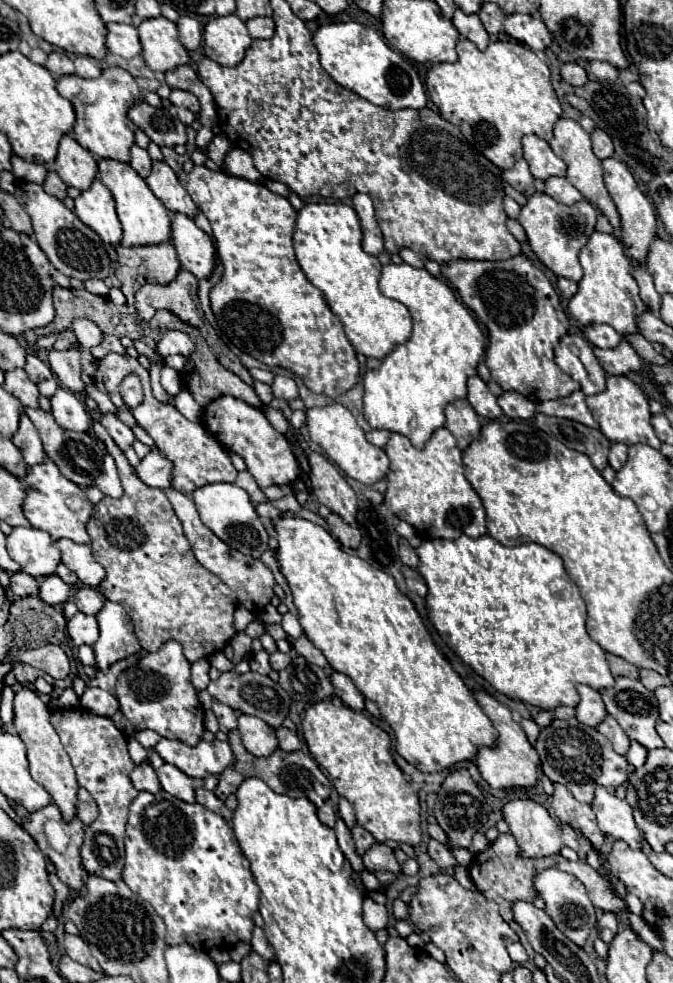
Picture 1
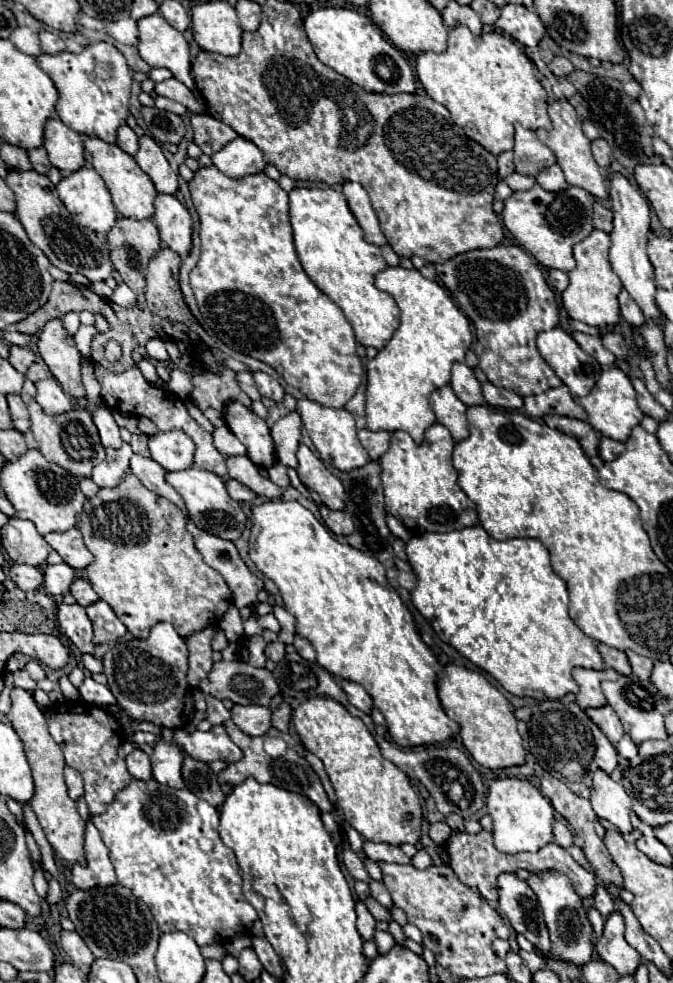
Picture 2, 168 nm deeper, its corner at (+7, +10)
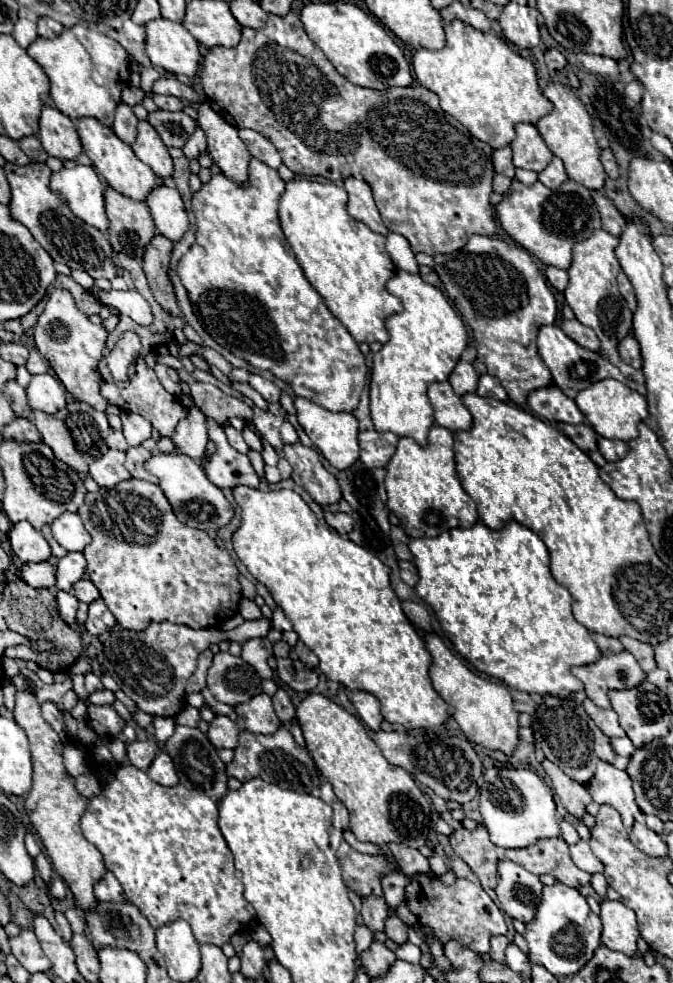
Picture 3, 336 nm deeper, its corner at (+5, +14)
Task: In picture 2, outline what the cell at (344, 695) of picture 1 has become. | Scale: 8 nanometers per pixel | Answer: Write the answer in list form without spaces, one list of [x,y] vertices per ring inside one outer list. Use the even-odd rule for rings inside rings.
[[[343,681],[341,685],[343,685],[343,691],[345,691],[347,697],[349,697],[349,703],[355,705],[359,711],[363,711],[363,713],[369,715],[371,709],[373,709],[373,699],[371,699],[371,695],[369,695],[359,683],[353,683],[353,681]]]

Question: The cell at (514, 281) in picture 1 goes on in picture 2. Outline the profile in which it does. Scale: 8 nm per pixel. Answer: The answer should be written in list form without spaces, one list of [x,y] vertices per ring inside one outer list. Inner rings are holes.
[[[497,245],[493,249],[473,249],[459,253],[445,263],[435,265],[439,279],[449,289],[451,297],[457,301],[461,311],[471,319],[477,335],[475,355],[479,357],[479,367],[495,387],[515,391],[521,397],[537,395],[547,389],[559,387],[561,381],[555,377],[553,369],[541,359],[535,339],[539,331],[553,329],[559,323],[559,303],[555,293],[549,289],[543,273],[537,267],[537,261],[519,245]]]

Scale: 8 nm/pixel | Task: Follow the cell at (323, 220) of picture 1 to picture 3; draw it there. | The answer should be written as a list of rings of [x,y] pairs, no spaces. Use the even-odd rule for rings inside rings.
[[[291,179],[279,203],[279,217],[283,233],[305,273],[309,283],[325,299],[331,313],[347,327],[357,343],[387,343],[389,331],[385,329],[385,319],[401,313],[401,301],[385,289],[387,279],[395,273],[395,265],[385,251],[385,237],[373,233],[365,223],[353,219],[347,213],[347,191],[335,183],[317,183],[309,179]]]

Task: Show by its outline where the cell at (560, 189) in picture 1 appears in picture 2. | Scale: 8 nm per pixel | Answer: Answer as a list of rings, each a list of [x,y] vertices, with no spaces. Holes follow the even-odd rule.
[[[551,165],[551,167],[543,169],[543,173],[537,175],[537,183],[539,183],[543,189],[553,191],[553,193],[563,191],[563,189],[569,187],[567,181],[565,181],[565,175],[563,175],[563,171],[561,171],[559,165]]]

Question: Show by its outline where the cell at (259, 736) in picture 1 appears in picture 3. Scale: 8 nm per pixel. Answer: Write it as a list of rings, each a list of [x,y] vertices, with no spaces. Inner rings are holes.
[[[265,693],[255,695],[245,703],[239,703],[235,711],[237,711],[235,723],[243,731],[251,731],[257,735],[269,735],[269,733],[275,733],[281,725],[273,711],[271,697]]]

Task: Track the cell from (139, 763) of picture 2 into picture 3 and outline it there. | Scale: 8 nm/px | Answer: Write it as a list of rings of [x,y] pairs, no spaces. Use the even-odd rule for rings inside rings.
[[[133,741],[127,745],[127,757],[129,757],[131,765],[141,771],[149,769],[149,765],[157,753],[159,753],[159,747],[151,741]]]

